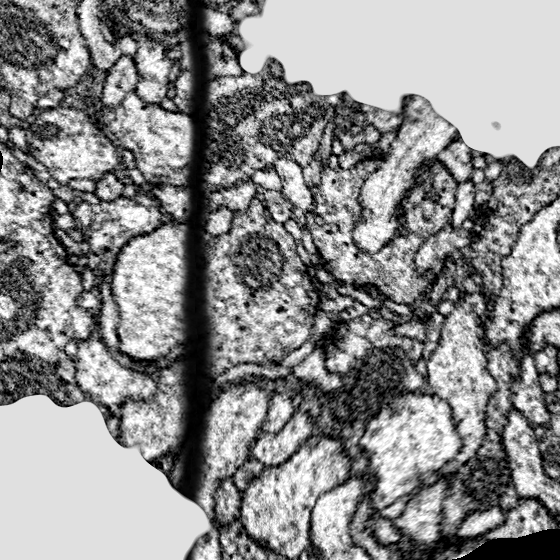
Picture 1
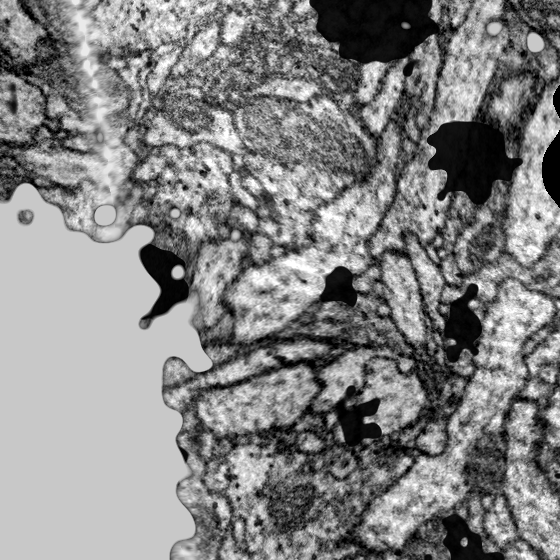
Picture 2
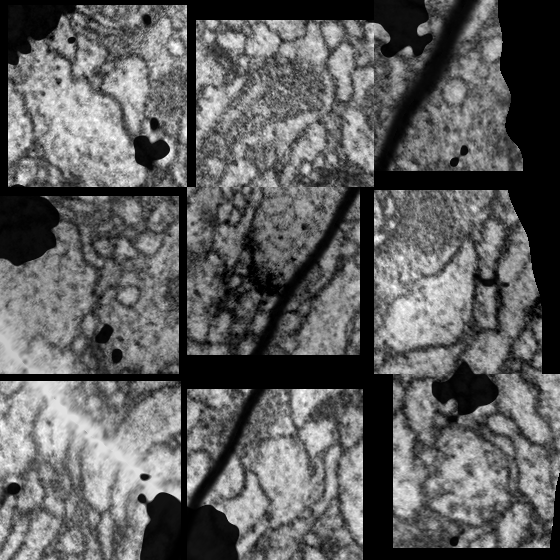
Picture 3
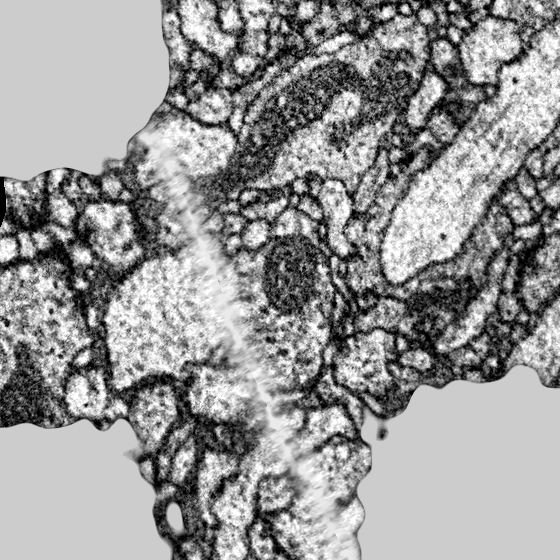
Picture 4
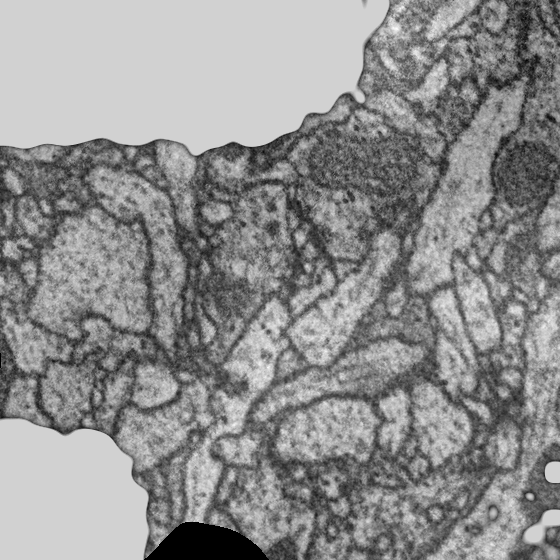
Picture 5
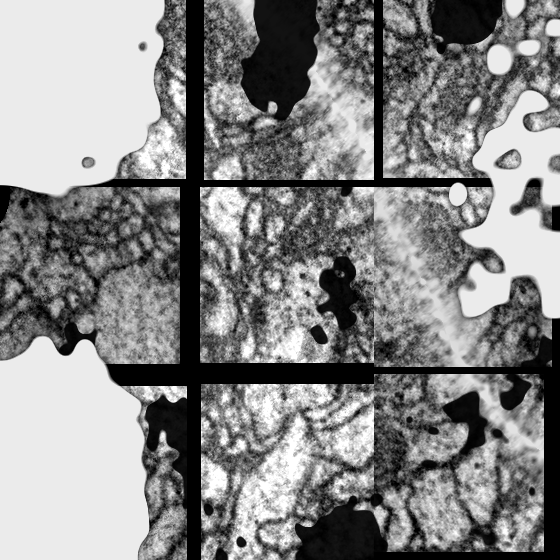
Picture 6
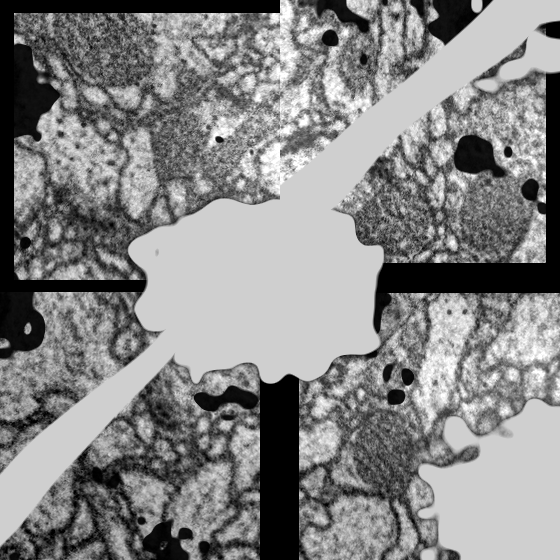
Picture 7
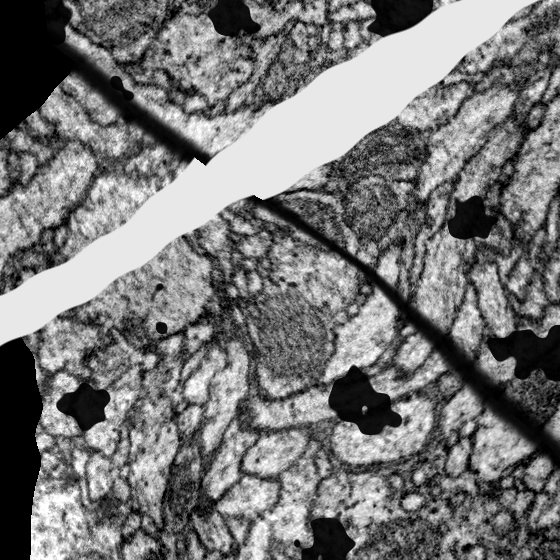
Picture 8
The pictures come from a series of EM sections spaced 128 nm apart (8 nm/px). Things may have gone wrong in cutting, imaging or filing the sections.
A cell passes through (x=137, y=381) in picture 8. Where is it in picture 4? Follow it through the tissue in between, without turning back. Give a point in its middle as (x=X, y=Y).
(x=155, y=411)

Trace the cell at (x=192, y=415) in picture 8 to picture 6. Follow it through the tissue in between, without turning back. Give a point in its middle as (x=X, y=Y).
(x=145, y=549)

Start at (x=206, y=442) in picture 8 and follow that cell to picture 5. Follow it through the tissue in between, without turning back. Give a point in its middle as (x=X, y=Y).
(x=125, y=195)

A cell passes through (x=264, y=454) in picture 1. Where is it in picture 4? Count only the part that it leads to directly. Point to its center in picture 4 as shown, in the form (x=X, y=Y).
(x=324, y=424)

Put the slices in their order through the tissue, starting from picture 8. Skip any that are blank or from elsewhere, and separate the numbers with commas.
8, 2, 5, 6, 7, 3, 1, 4

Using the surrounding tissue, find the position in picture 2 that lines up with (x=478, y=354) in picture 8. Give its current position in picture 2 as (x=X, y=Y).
(x=406, y=283)

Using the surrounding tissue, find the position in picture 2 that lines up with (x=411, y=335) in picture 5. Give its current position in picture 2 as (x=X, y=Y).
(x=375, y=319)

